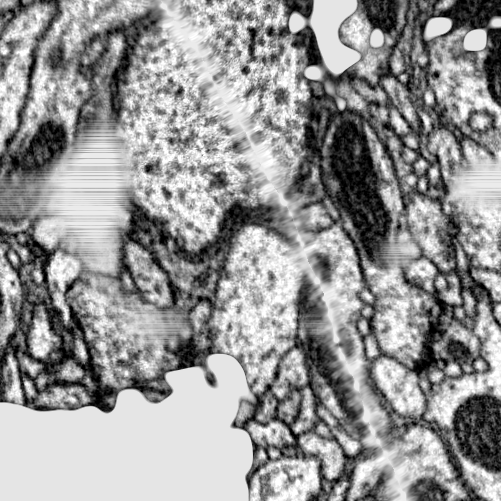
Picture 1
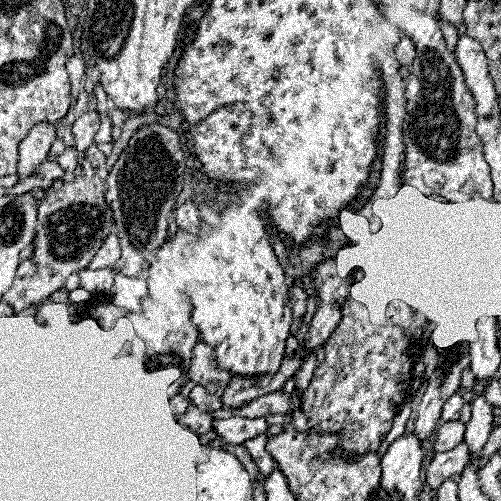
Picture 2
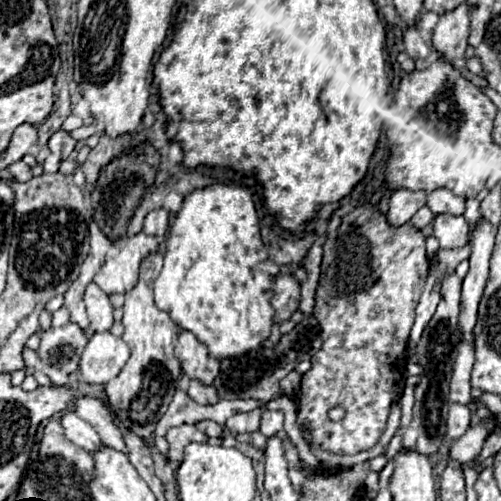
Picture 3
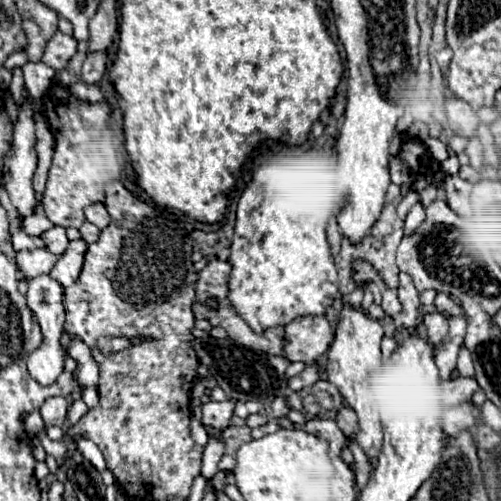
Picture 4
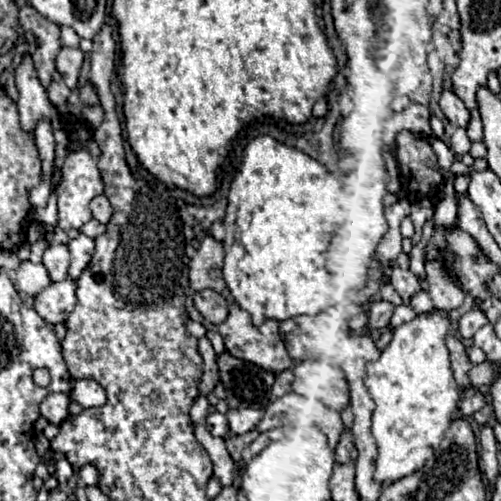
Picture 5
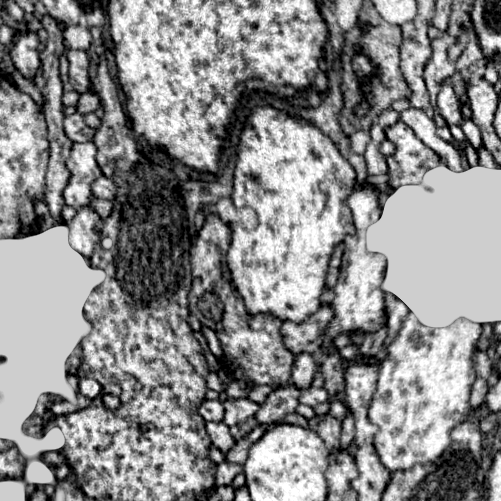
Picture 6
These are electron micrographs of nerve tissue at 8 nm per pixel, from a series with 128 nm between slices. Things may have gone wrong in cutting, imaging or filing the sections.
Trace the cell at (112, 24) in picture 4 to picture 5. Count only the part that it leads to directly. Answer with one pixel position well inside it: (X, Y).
(129, 333)

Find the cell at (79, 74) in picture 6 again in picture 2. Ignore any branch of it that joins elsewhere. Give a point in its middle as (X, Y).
(450, 7)

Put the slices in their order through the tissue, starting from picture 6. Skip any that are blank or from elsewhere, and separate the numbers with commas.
6, 5, 4, 3, 2, 1

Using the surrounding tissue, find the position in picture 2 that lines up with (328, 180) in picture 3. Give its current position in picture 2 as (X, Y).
(324, 184)

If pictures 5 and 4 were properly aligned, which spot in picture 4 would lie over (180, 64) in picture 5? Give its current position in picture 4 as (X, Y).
(182, 66)

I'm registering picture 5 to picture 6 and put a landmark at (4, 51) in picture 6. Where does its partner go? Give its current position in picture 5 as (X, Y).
(1, 58)

